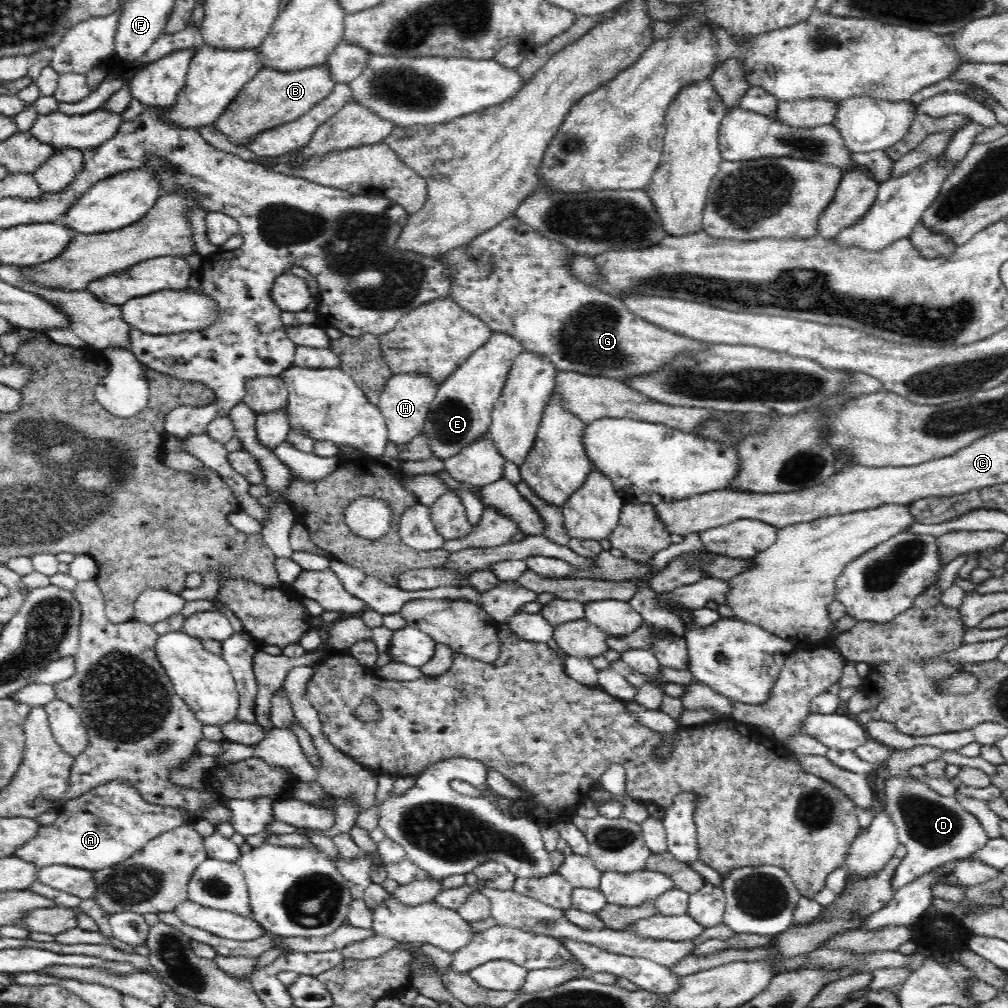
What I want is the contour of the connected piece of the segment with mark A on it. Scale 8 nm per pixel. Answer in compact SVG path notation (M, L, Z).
M108 781L95 786L79 797L68 799L57 811L58 818L51 826L41 826L37 838L24 844L14 856L43 868L52 865L72 866L90 871L100 871L125 862L137 854L150 840L169 830L188 824L187 812L172 806L158 806L146 802L134 785L126 781Z

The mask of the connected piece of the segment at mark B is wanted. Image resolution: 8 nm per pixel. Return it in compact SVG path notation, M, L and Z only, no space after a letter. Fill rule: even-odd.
M326 63L293 71L264 67L238 92L238 96L228 105L214 126L235 144L248 148L259 132L295 122L304 116L318 102L322 102L334 86L334 79L330 77Z

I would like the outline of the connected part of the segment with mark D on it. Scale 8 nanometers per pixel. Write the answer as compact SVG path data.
M888 777L884 803L884 811L898 829L899 844L907 849L906 857L894 872L894 891L906 887L950 860L974 857L991 840L980 820L966 811L955 797L938 794L921 780Z

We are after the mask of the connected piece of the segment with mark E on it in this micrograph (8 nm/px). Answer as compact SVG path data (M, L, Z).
M493 332L489 342L478 348L440 384L437 398L431 405L423 428L434 455L446 461L470 442L489 432L494 406L506 386L513 363L522 352L524 346L514 336L504 332Z

